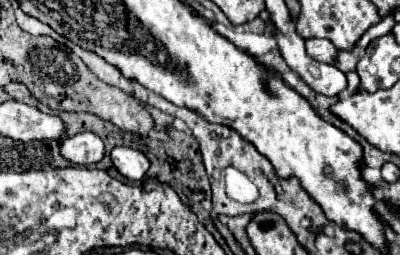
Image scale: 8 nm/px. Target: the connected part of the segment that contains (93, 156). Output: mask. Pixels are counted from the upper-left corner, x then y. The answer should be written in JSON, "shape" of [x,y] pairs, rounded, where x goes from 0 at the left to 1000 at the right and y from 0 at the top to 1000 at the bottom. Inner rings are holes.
{"shape":[[[203,518],[153,557],[153,604],[173,635],[228,651],[228,643],[243,643],[263,612],[263,565],[243,525]]]}

